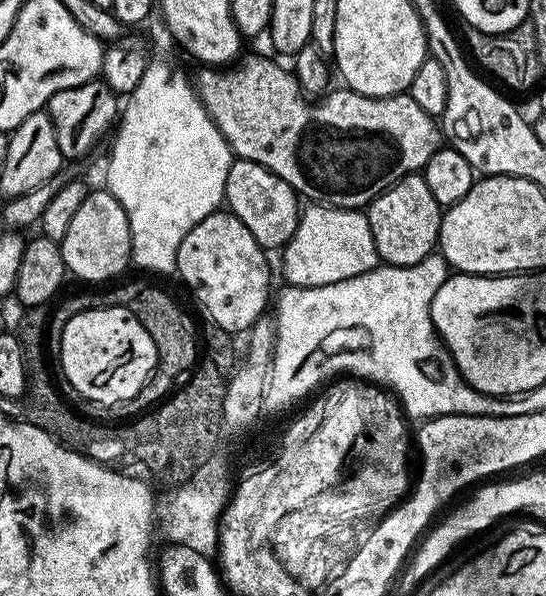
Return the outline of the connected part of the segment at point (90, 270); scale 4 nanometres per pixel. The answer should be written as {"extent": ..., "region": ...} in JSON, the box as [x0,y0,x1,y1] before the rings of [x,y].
{"extent":[60,189,132,285],"region":[[[109,189],[101,190],[91,190],[90,195],[84,197],[84,205],[80,205],[60,244],[67,272],[73,278],[75,275],[86,283],[94,283],[90,285],[102,285],[98,283],[116,278],[132,263],[132,237],[128,217],[114,194]]]}

